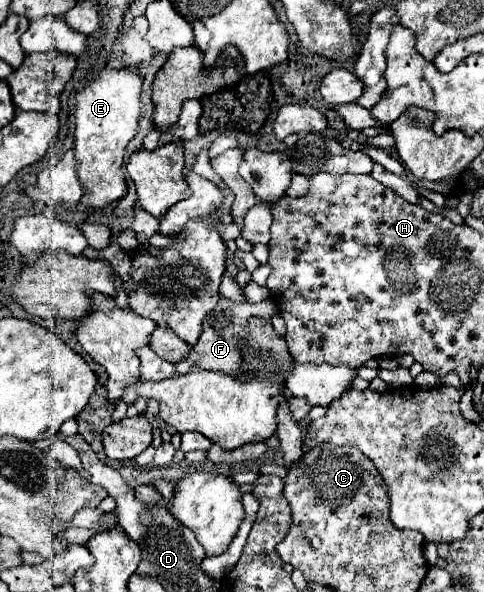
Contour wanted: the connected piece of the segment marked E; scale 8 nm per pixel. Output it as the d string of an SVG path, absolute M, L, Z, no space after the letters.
M110 68L102 70L84 90L76 96L76 174L82 184L82 204L104 208L118 202L126 194L126 180L122 172L124 150L128 142L136 136L138 116L140 116L140 86L138 68Z

